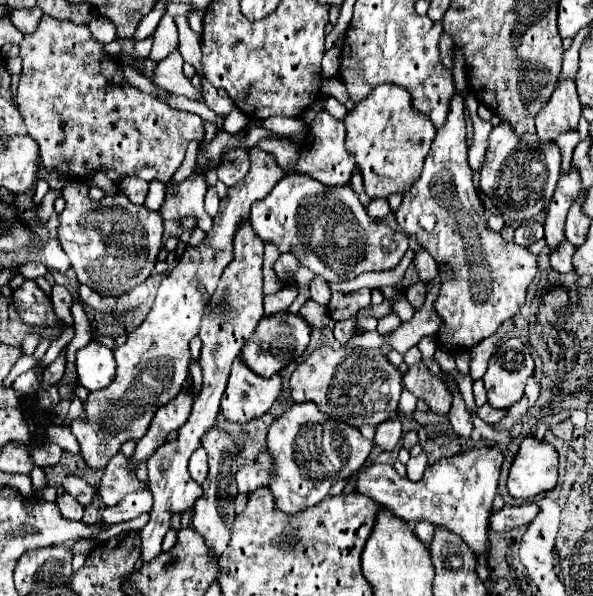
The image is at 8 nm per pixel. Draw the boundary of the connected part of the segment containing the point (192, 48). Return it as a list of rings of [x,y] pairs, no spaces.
[[[176,16],[176,26],[180,32],[180,46],[178,50],[182,52],[184,60],[194,64],[196,70],[200,72],[200,34],[192,32],[192,28],[188,26],[188,16]]]

